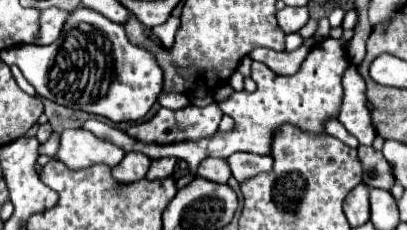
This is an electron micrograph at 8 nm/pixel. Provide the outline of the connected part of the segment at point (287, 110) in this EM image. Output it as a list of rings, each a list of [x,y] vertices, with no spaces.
[[[327,38],[313,46],[309,52],[307,60],[303,62],[301,70],[293,76],[279,76],[273,70],[269,70],[261,62],[251,64],[251,78],[257,84],[257,90],[253,94],[249,92],[233,92],[225,100],[217,100],[217,106],[221,106],[223,112],[227,112],[233,120],[235,126],[227,134],[213,134],[207,138],[199,140],[185,140],[185,142],[175,142],[175,144],[145,144],[135,138],[131,138],[127,132],[97,122],[97,120],[87,120],[85,130],[93,132],[97,138],[107,140],[123,148],[125,152],[141,152],[149,158],[163,158],[163,156],[175,156],[181,160],[187,160],[188,169],[191,174],[197,172],[197,166],[203,158],[215,156],[215,158],[229,158],[233,152],[253,152],[253,154],[271,154],[271,136],[273,130],[283,126],[283,124],[293,124],[299,126],[305,132],[323,132],[323,124],[329,118],[335,118],[341,108],[341,98],[343,98],[343,88],[341,88],[341,76],[345,68],[349,66],[347,52],[343,46]]]

